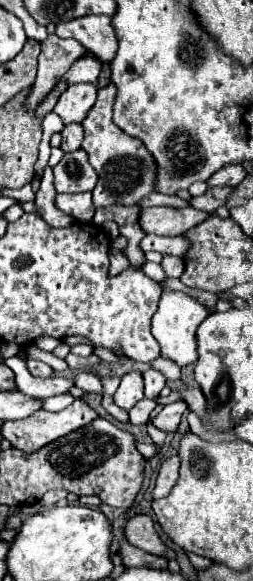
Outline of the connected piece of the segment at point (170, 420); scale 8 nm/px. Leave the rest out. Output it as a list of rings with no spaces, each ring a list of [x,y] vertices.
[[[174,402],[174,404],[166,404],[158,416],[154,418],[154,426],[158,426],[164,432],[176,432],[182,414],[188,410],[186,402]]]

